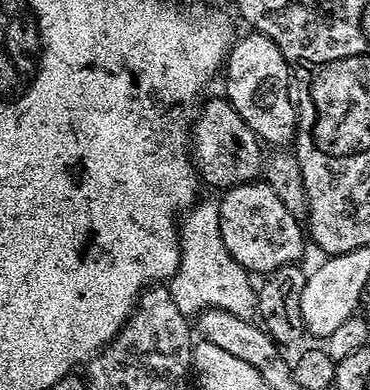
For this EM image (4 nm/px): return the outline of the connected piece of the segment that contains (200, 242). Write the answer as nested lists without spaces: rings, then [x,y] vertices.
[[[215,198],[203,199],[193,203],[179,220],[180,264],[167,280],[168,292],[174,297],[174,305],[178,305],[186,317],[199,316],[212,308],[251,320],[258,311],[258,291],[254,285],[252,288],[253,276],[228,252],[222,241],[219,202]]]

